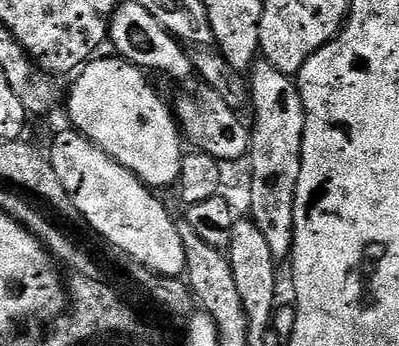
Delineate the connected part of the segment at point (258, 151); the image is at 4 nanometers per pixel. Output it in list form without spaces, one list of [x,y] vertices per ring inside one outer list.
[[[258,58],[254,62],[247,75],[249,84],[249,97],[251,100],[251,112],[253,111],[253,123],[251,119],[251,130],[249,133],[249,154],[247,164],[249,163],[249,211],[251,220],[258,227],[259,233],[263,233],[264,240],[267,241],[268,248],[277,261],[288,260],[293,253],[293,222],[295,221],[295,189],[299,185],[299,173],[301,172],[301,154],[303,153],[303,129],[305,128],[305,110],[301,100],[301,90],[298,89],[296,82],[290,76],[285,75],[275,65],[271,65],[266,59]]]

